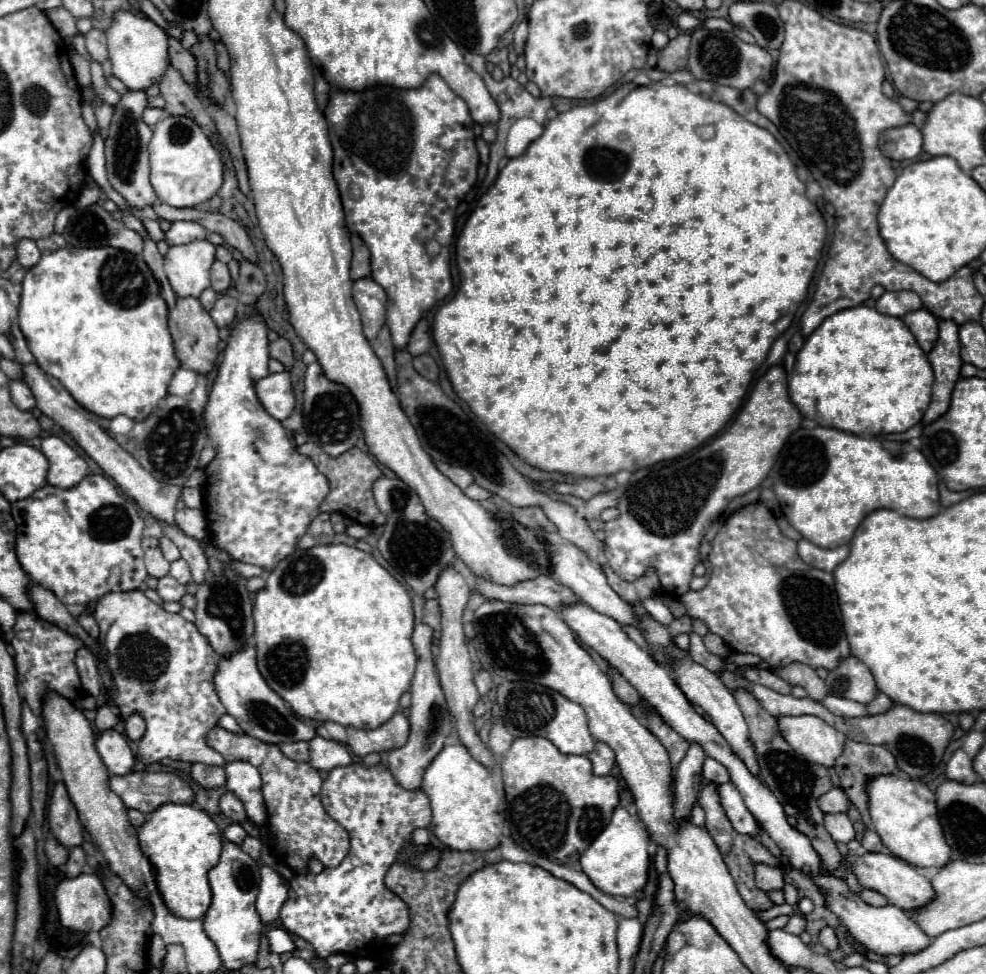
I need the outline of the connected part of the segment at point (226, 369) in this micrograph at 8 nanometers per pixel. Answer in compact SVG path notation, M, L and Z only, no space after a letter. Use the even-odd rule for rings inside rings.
M245 313L235 319L227 347L223 351L223 361L217 369L213 381L209 403L205 407L205 423L209 425L209 441L217 447L215 459L205 467L207 489L205 489L205 515L209 519L213 541L229 551L237 561L265 567L271 571L281 559L295 551L297 541L305 533L307 525L319 515L319 505L329 493L329 483L325 475L317 471L313 461L299 455L289 443L281 421L273 419L255 395L255 381L263 379L269 363L269 339L267 323L259 313Z

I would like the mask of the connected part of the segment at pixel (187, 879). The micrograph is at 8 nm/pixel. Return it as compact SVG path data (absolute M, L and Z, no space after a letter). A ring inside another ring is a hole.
M165 803L139 827L139 845L157 869L157 883L167 909L177 917L201 919L211 905L207 873L217 865L223 849L221 831L211 815L187 803Z

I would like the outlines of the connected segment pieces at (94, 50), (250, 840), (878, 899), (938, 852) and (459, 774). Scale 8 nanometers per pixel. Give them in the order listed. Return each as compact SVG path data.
M91 29L91 31L85 35L85 43L87 43L89 55L91 55L95 61L103 63L103 61L107 59L107 43L105 43L103 31Z
M247 837L245 841L243 841L243 845L241 845L241 849L247 853L247 855L251 855L255 861L259 861L261 859L261 849L265 847L265 843L263 841L257 841L255 837Z
M863 889L863 891L861 891L861 899L863 899L865 903L869 903L869 905L877 905L877 907L883 907L883 905L889 903L887 897L883 897L881 893L871 891L871 889Z
M877 775L867 779L865 793L869 799L869 815L873 829L895 857L917 867L943 867L951 859L951 849L943 839L943 829L937 821L935 795L925 783L913 781L907 775Z
M447 745L427 767L421 787L431 803L433 835L455 851L491 851L503 839L503 817L499 813L501 791L491 771L477 763L465 745Z

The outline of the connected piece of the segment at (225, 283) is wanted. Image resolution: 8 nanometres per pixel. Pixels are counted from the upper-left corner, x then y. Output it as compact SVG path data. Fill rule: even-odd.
M215 261L211 267L211 287L215 291L227 291L229 285L231 285L231 275L227 265L221 261Z

